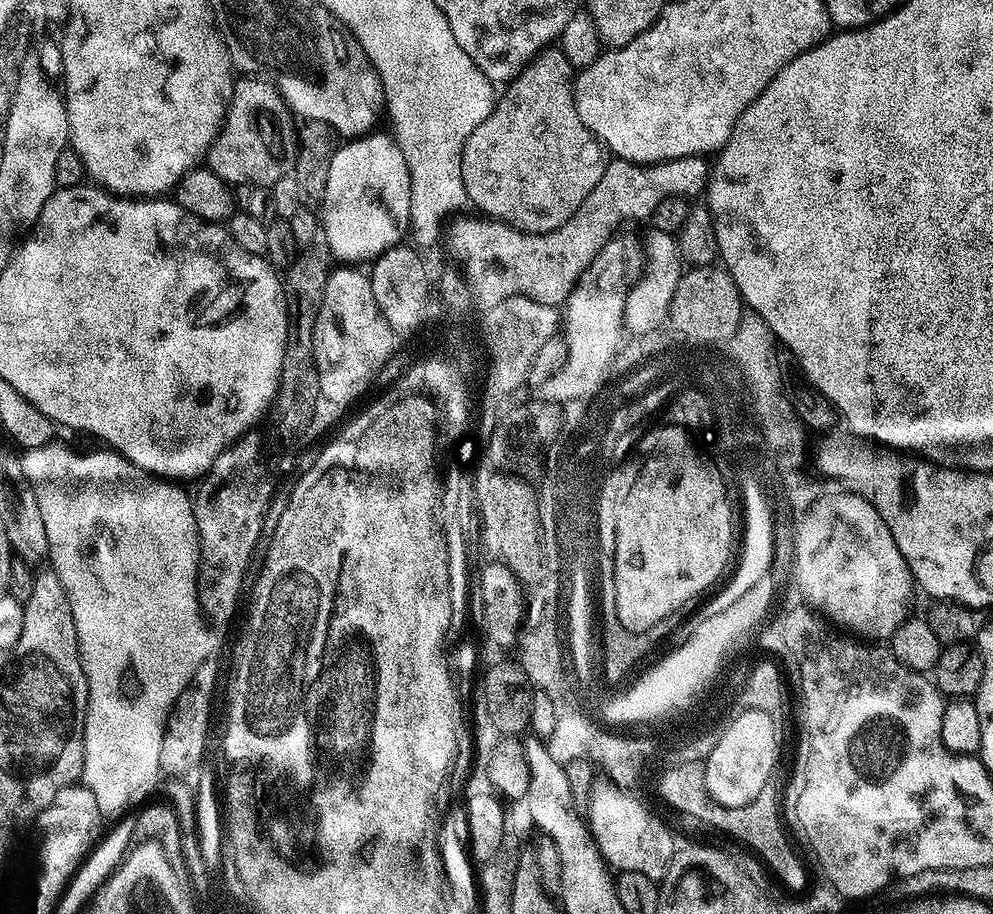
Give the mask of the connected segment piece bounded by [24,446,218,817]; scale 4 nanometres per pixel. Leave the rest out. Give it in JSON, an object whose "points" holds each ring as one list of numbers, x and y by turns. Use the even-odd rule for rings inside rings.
{"points":[[47,446,29,451,24,457,24,476,38,489,36,492,36,501,38,502,38,510,42,510,42,522,46,522,46,542,48,543,48,554,46,557,51,571,58,574,58,582,62,582,62,590,66,590,66,598,70,598,70,610,74,614,74,626,76,627,76,633,78,634,78,646,80,647,80,661,84,667,84,673,88,679,88,709,86,710,86,722,84,723,84,774,82,777,82,783,85,788,88,788,93,794,94,798,98,798,98,810,105,817,115,817,117,814,127,813,135,806,135,796,140,796,152,783,155,782,156,776,161,775,160,759,162,758,162,738,164,737,165,730,168,729,168,714,172,711,172,707,176,704,176,700,187,688,193,683,192,680,196,676,196,671,203,666,208,660,208,655,215,653,218,648,218,636,217,633,212,633,208,629,209,621,206,619,204,609,200,606,200,590,196,585,196,579,200,573,200,531,198,526,194,522,194,514,192,513,192,501,193,497,188,496,183,492,179,483,173,482,167,478,161,478,159,476,153,476,152,473,142,470,138,466,134,466,126,457,120,455,118,452,111,450,103,450,104,452,71,452,68,448,54,448,55,446]]}

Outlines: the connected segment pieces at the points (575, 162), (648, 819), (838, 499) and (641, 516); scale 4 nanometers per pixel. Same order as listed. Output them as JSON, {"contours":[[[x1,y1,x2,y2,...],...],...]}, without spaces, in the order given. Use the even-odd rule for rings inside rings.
{"contours":[[[559,46,545,48,515,78,507,81,505,88,508,89,499,93,496,105,492,107,492,113,488,115,487,124,484,128,480,128,479,132,476,132,472,140,469,140,468,149,464,152,464,180,468,186,468,192,471,192,475,201,474,204,480,204,478,210,485,217,500,220,503,224,509,224,511,228,517,228,520,232,534,232,537,234,557,232,563,224,568,223,568,219,586,202,586,198,594,190,594,186,598,186,606,163,606,149,597,140,593,132,585,126,582,118,578,118,576,93,574,91,574,69,563,49]],[[613,784,606,786,595,789,588,813,590,828,604,860,613,869,646,874,646,878,663,881,678,851,678,843,672,837,671,830,642,801,635,800,631,791]],[[848,492,841,496,825,495,799,517,800,525,794,532,799,543,799,553,794,557,796,580,803,599,823,613,835,627,837,624,840,627,837,629,851,630,868,642,884,642,891,638,898,626,902,626,904,620,909,619,908,603,912,600,914,581,906,558,902,558,902,550,898,550,898,542,894,542,894,534,886,530,886,522,882,522,871,499,855,495]],[[671,426,665,429,658,436,656,455,642,468,617,520,614,562,617,614,622,626,632,632,646,631,662,623,683,604,695,601,699,592,711,589,725,575,724,567,734,545,734,539,728,534,728,504,724,504,724,488,720,488,720,480,716,480,716,472,704,468,704,464,692,456,685,429]]]}

